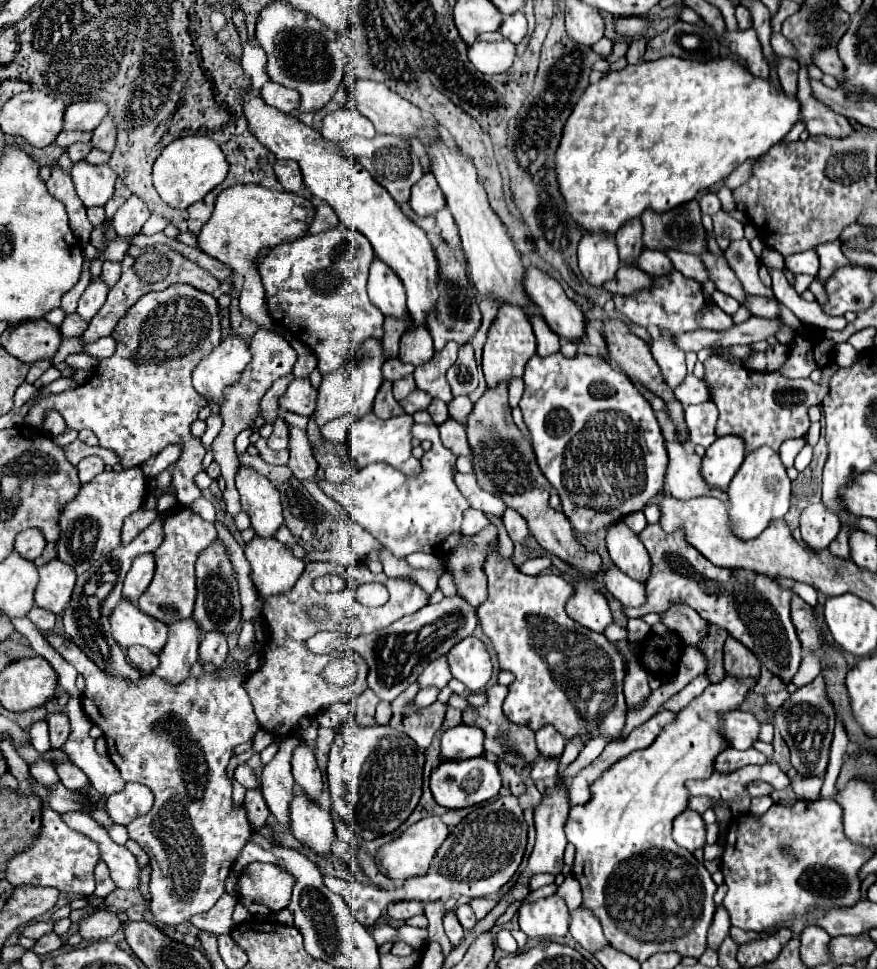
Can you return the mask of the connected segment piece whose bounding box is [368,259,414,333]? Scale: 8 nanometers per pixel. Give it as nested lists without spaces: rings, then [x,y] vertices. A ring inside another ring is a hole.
[[[376,259],[370,267],[368,295],[370,295],[370,301],[384,315],[392,315],[400,319],[406,325],[406,333],[414,329],[406,309],[406,289],[400,277],[396,277],[396,273],[392,273],[392,269],[388,269],[388,265],[384,265],[380,259]]]

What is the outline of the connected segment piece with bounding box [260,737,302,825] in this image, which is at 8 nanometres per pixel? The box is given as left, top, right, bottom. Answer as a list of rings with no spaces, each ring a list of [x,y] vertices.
[[[286,737],[278,743],[276,757],[262,769],[260,791],[266,799],[270,813],[280,825],[290,825],[290,803],[294,797],[294,779],[290,769],[290,759],[294,749],[302,743],[300,737]]]

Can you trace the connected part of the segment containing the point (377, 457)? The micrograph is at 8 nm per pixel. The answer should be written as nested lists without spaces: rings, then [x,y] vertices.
[[[374,413],[352,423],[348,431],[348,449],[350,449],[352,463],[356,465],[356,471],[362,469],[362,465],[366,463],[384,461],[388,465],[392,463],[392,467],[400,469],[402,473],[416,475],[420,471],[420,461],[412,457],[412,425],[414,425],[414,419],[410,415],[398,415],[384,421],[384,419],[378,419]]]

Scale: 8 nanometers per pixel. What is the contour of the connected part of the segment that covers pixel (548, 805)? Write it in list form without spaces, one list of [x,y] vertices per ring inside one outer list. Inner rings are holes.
[[[560,785],[548,787],[548,797],[542,799],[542,803],[536,807],[534,811],[534,823],[536,823],[536,845],[534,851],[528,859],[526,869],[520,873],[514,889],[508,893],[508,897],[504,897],[500,903],[504,907],[508,907],[514,901],[520,901],[526,897],[526,889],[528,889],[528,881],[538,875],[538,873],[550,873],[550,875],[558,875],[562,873],[562,855],[564,855],[564,847],[566,847],[566,835],[564,835],[564,823],[568,817],[568,797],[566,797],[566,789],[560,789]]]

